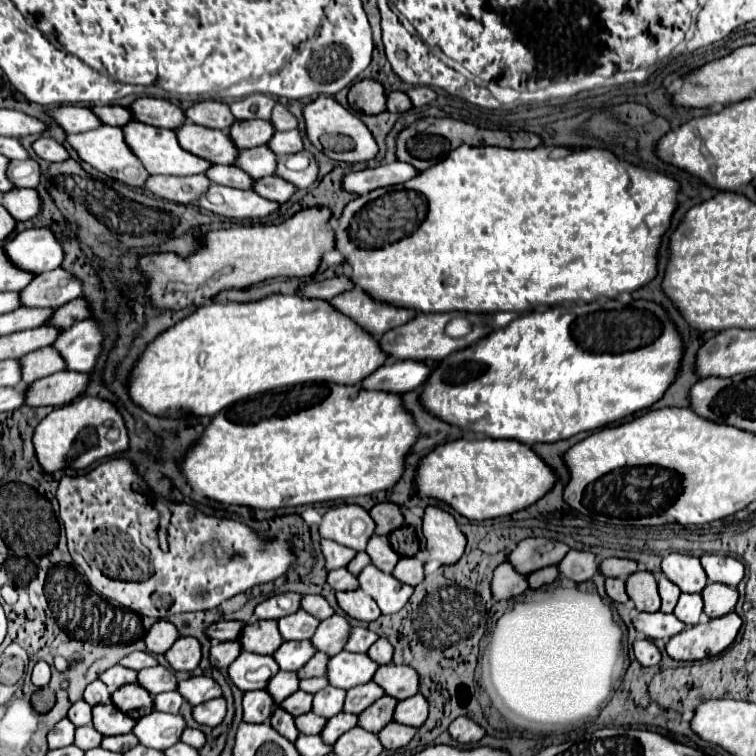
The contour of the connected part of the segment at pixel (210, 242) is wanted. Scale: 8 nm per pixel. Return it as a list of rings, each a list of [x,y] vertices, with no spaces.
[[[310,207],[296,213],[294,217],[286,219],[280,225],[252,225],[252,227],[240,225],[240,227],[210,231],[202,241],[200,249],[188,259],[180,259],[174,253],[158,253],[142,257],[140,269],[148,275],[146,295],[150,297],[152,305],[160,309],[184,309],[190,305],[204,305],[222,289],[244,289],[272,277],[312,277],[318,271],[324,253],[336,249],[336,237],[334,229],[330,227],[330,219],[332,211],[328,207]]]

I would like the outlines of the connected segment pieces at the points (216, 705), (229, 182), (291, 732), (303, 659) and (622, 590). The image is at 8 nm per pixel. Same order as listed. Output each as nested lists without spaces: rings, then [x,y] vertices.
[[[218,697],[218,699],[212,699],[212,701],[206,701],[198,707],[192,709],[194,713],[194,719],[200,723],[200,725],[208,725],[208,727],[216,727],[224,721],[226,717],[226,699],[224,697]]]
[[[212,165],[206,173],[206,177],[212,181],[212,183],[218,183],[218,185],[226,185],[226,187],[236,187],[236,189],[252,189],[254,185],[254,179],[242,171],[238,165]]]
[[[278,707],[276,713],[272,713],[272,717],[270,717],[270,725],[272,725],[274,729],[278,729],[284,737],[288,737],[292,743],[294,743],[294,741],[298,739],[298,735],[300,735],[300,731],[296,729],[294,717],[292,717],[288,711],[284,711],[282,707]]]
[[[284,641],[280,649],[274,653],[276,663],[284,671],[298,671],[302,669],[314,655],[316,647],[310,641]]]
[[[606,579],[606,593],[616,603],[626,603],[628,601],[626,583],[622,579]]]

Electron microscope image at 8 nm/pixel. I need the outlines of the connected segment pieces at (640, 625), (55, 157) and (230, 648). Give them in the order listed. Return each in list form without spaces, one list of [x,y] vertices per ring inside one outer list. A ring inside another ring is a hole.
[[[632,613],[632,623],[636,631],[650,639],[670,639],[686,629],[686,625],[676,615],[656,613]]]
[[[40,137],[40,139],[36,139],[34,145],[32,145],[32,149],[36,151],[38,157],[46,159],[48,163],[52,163],[52,161],[66,161],[70,157],[68,151],[64,149],[64,145],[60,145],[52,137]]]
[[[226,641],[226,643],[214,643],[210,649],[210,661],[214,667],[224,671],[238,655],[242,653],[242,647],[238,641]]]

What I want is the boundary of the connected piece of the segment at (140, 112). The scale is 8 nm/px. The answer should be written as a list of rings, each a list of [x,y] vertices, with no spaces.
[[[142,97],[132,103],[130,111],[134,119],[156,127],[166,127],[166,129],[178,129],[186,121],[184,111],[166,99]]]

